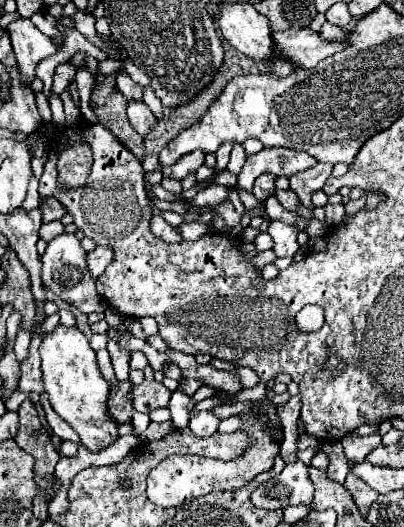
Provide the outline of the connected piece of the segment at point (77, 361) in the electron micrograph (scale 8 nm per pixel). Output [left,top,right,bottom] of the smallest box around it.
[40,326,118,452]

